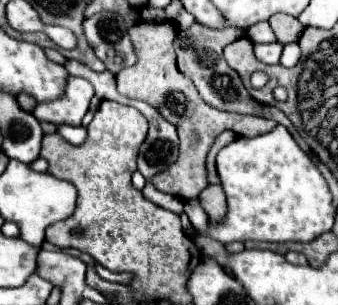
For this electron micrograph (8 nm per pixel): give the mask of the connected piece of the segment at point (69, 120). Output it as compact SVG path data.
M70 75L64 97L58 97L56 101L38 103L32 113L38 121L50 121L54 125L80 125L92 97L92 85L86 79Z

